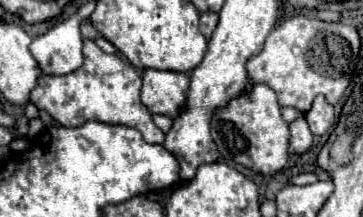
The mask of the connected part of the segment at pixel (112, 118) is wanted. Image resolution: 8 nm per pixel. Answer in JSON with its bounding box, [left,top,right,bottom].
[31,40,165,144]

